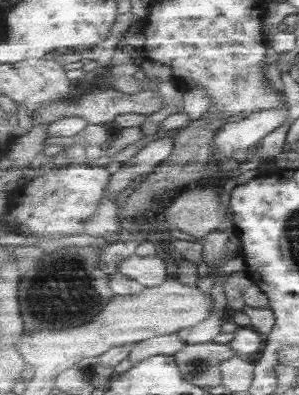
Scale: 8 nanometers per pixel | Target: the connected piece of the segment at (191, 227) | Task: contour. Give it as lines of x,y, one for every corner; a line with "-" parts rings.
191,186
190,192
176,198
159,214
159,220
168,230
178,228
195,237
219,230
219,226
231,217
229,206
221,202
219,192
211,187
201,189
195,186

